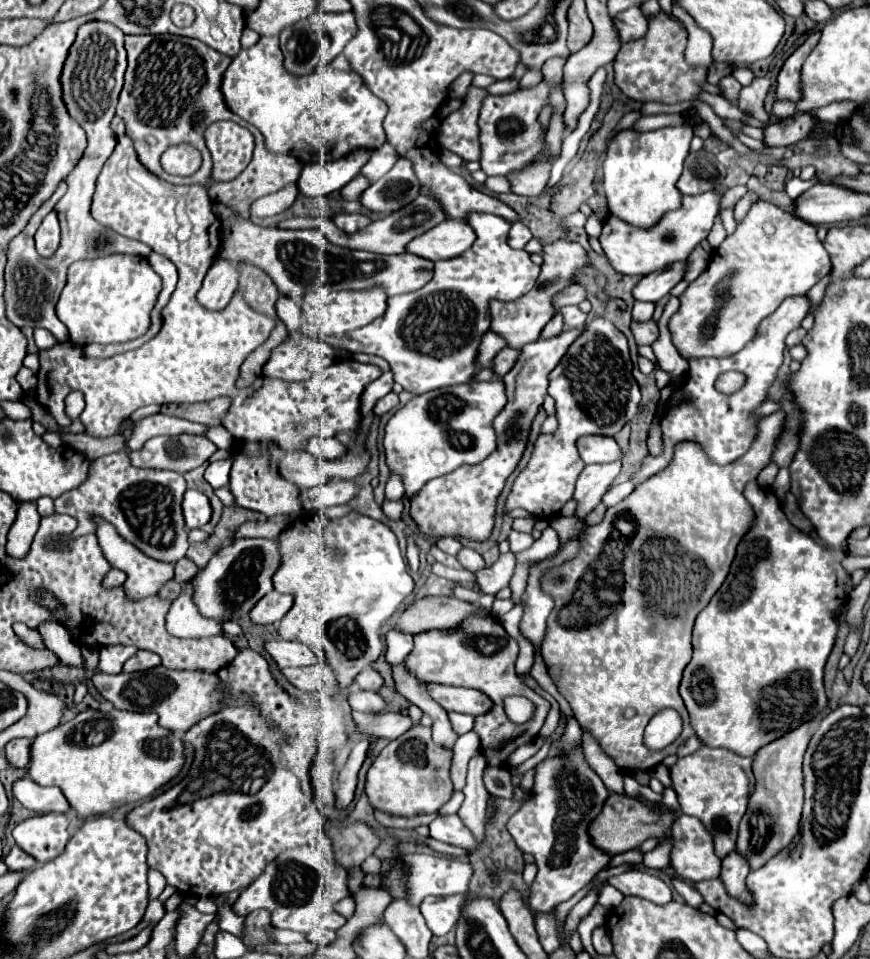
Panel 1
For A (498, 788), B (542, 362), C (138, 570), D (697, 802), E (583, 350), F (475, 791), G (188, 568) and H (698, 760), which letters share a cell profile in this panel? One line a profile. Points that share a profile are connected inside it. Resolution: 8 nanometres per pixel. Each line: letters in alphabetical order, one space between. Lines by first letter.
A
B
C
D H
E
F
G

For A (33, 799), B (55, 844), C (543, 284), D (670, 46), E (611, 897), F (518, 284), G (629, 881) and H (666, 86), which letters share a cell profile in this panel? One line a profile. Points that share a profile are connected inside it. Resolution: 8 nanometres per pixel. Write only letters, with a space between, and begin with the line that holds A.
A
B
C
D H
E
F
G

